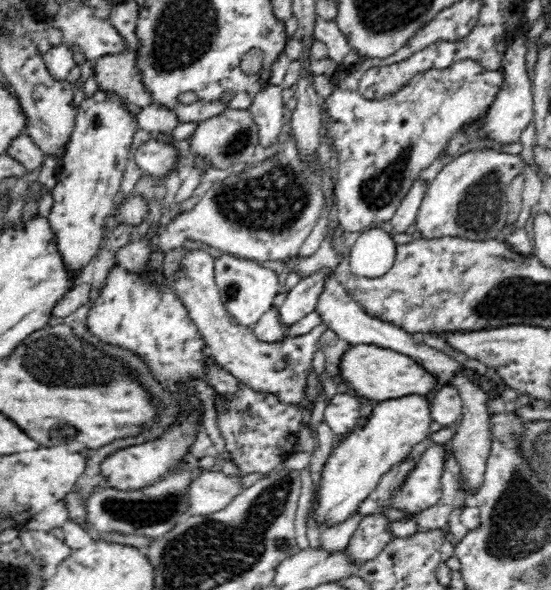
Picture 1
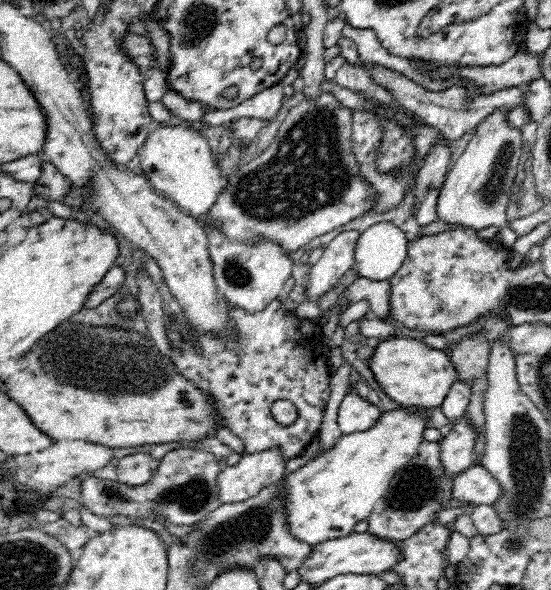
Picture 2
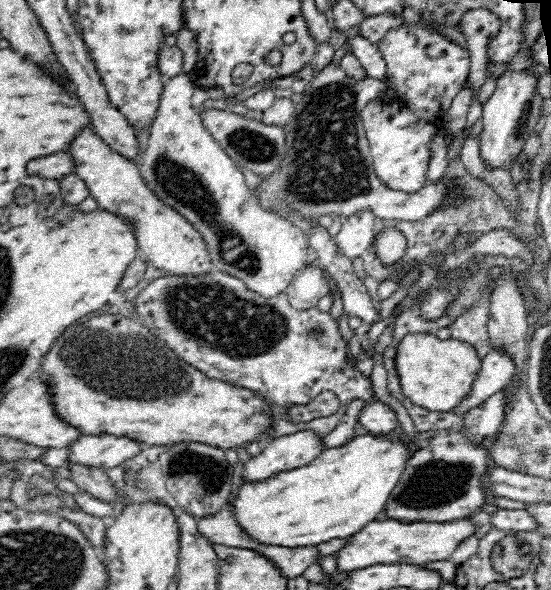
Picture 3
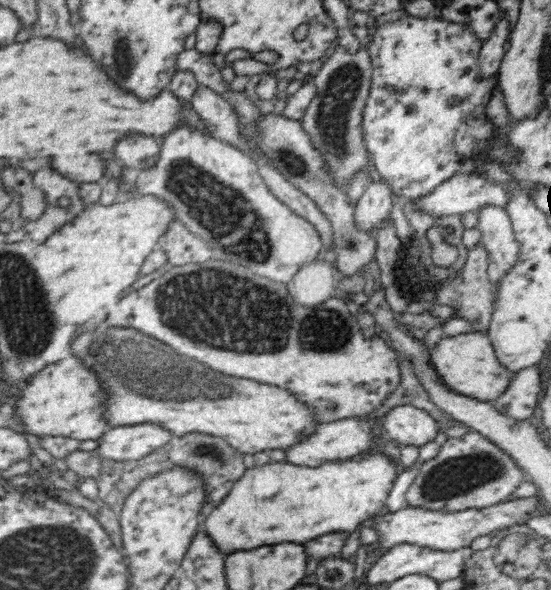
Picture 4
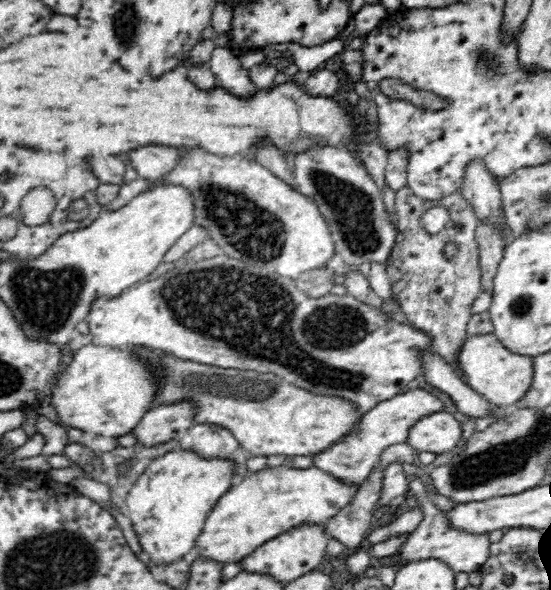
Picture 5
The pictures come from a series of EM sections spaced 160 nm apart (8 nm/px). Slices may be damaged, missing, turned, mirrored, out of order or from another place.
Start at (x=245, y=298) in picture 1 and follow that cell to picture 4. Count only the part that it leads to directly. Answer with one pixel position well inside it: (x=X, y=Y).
(x=218, y=192)

